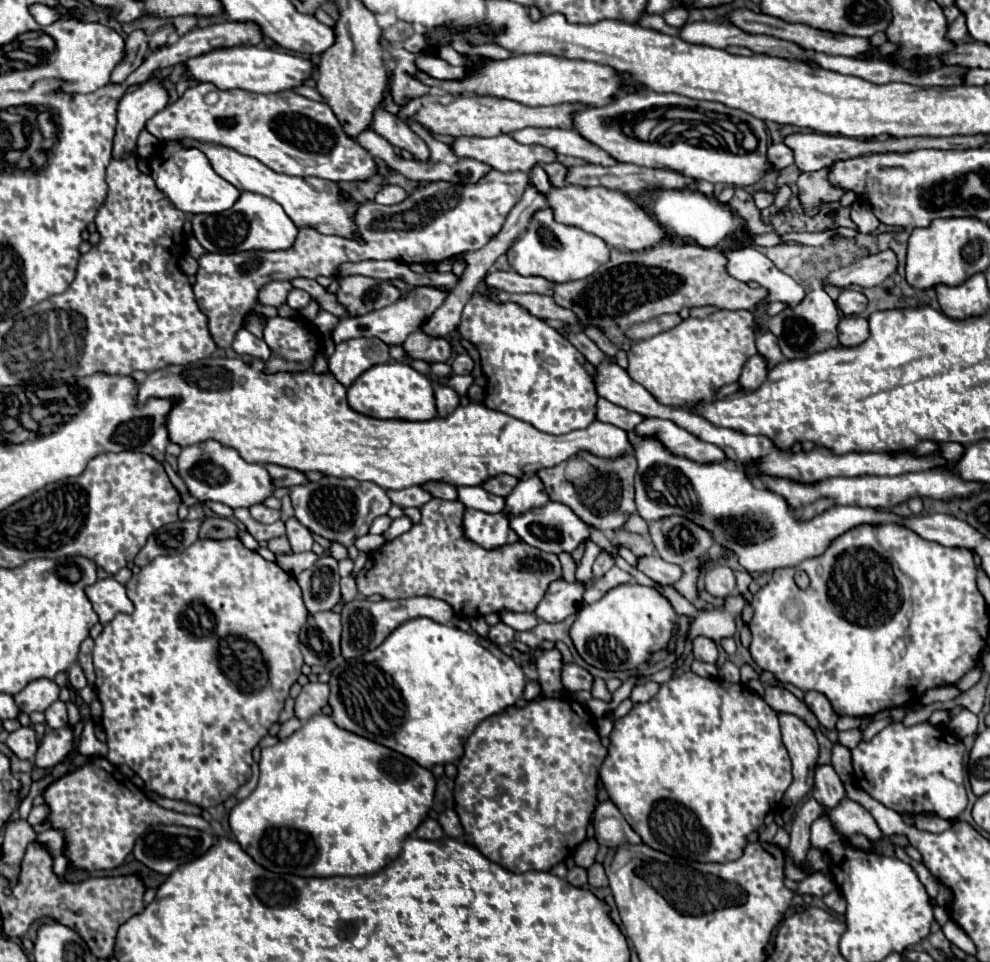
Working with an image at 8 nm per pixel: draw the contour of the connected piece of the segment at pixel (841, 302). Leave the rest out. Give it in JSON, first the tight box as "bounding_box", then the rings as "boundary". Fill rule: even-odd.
{"bounding_box":[836,289,868,315],"boundary":[[[842,289],[842,293],[838,295],[836,299],[840,311],[844,315],[860,315],[866,305],[868,305],[868,299],[860,293],[860,291],[854,291],[854,289]]]}

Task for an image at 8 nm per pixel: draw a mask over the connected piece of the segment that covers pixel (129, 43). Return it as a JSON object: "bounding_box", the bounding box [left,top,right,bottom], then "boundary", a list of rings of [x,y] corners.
{"bounding_box":[112,29,148,83],"boundary":[[[142,29],[132,31],[130,35],[126,35],[124,39],[124,59],[114,67],[112,71],[112,83],[120,83],[124,81],[146,57],[148,51],[148,35]]]}

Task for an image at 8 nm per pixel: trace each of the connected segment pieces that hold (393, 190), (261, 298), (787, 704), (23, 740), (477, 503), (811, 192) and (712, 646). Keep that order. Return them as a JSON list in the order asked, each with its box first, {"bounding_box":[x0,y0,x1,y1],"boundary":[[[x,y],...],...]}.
[{"bounding_box":[376,185,408,205],"boundary":[[[384,185],[378,193],[376,193],[376,203],[380,203],[380,205],[394,205],[394,203],[400,203],[400,201],[404,201],[408,195],[406,195],[406,191],[402,189],[402,187],[398,187],[398,185]]]},{"bounding_box":[258,281,292,307],"boundary":[[[270,281],[264,287],[260,287],[258,291],[258,303],[260,305],[272,305],[272,307],[280,307],[286,303],[286,297],[292,289],[290,281]]]},{"bounding_box":[764,685,818,729],"boundary":[[[766,685],[764,687],[764,701],[778,713],[792,713],[798,715],[800,719],[804,719],[812,729],[818,727],[818,719],[814,717],[814,713],[806,707],[806,703],[802,703],[798,697],[794,697],[788,689],[782,687],[774,687],[774,685]]]},{"bounding_box":[6,727,36,759],"boundary":[[[20,727],[10,733],[6,745],[18,759],[32,759],[32,755],[36,755],[36,733],[32,727]]]},{"bounding_box":[458,487,504,515],"boundary":[[[458,487],[458,499],[468,507],[476,511],[484,511],[494,515],[496,511],[504,511],[504,497],[492,495],[484,491],[482,487]]]},{"bounding_box":[798,167,844,215],"boundary":[[[822,167],[820,171],[808,171],[798,175],[798,189],[804,203],[806,213],[814,215],[820,203],[836,203],[844,195],[842,187],[836,187],[828,183],[828,171],[830,167]]]},{"bounding_box":[692,637,718,663],"boundary":[[[696,637],[692,641],[692,655],[694,655],[694,659],[704,661],[704,663],[716,663],[716,659],[718,659],[716,643],[708,637]]]}]

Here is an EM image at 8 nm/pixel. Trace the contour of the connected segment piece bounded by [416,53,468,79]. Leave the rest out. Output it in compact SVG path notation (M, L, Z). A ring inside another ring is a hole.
M426 53L416 55L416 67L436 79L462 79L468 73L468 69L464 69L464 67L452 67L444 59L426 55Z

